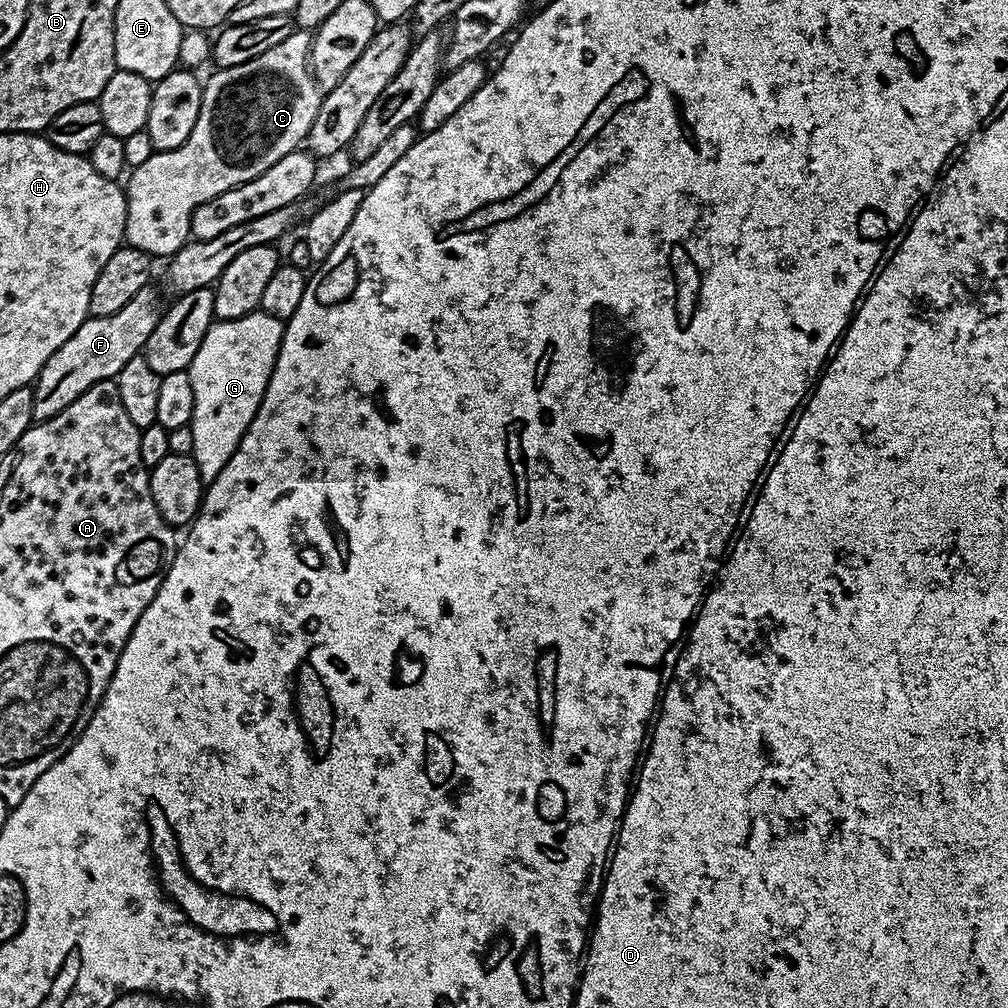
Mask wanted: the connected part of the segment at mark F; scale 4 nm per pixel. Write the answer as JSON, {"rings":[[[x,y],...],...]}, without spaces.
{"rings":[[[149,286],[138,290],[138,294],[118,314],[109,316],[93,316],[82,322],[54,354],[42,366],[35,378],[32,393],[34,394],[33,421],[54,418],[70,402],[74,402],[90,386],[103,380],[115,380],[116,375],[130,362],[130,358],[141,355],[146,338],[154,330],[162,315],[162,304],[156,301],[155,287]]]}

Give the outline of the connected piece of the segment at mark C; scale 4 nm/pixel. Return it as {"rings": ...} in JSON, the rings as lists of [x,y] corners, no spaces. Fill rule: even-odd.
{"rings":[[[294,30],[290,38],[278,42],[278,46],[242,62],[242,66],[216,68],[209,80],[203,81],[202,110],[198,110],[198,122],[190,130],[190,138],[182,146],[165,152],[153,151],[142,166],[127,173],[126,226],[124,244],[142,250],[153,258],[171,258],[192,236],[192,215],[198,206],[226,194],[231,188],[241,188],[246,182],[258,178],[278,158],[297,151],[307,141],[308,131],[314,126],[314,118],[320,109],[322,93],[312,70],[308,67],[308,52],[312,48],[313,33],[308,30]]]}

